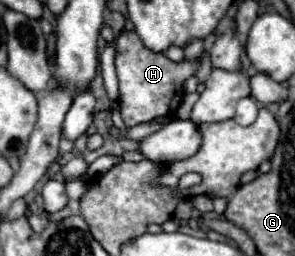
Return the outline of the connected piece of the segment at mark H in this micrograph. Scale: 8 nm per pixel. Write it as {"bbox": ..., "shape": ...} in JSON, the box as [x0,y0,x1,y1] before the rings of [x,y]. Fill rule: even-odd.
{"bbox":[116,31,198,127],"shape":[[[122,31],[116,37],[116,75],[120,85],[120,113],[126,127],[134,127],[160,113],[174,113],[184,95],[182,83],[192,77],[198,69],[198,61],[182,59],[178,63],[170,61],[164,53],[154,53],[142,45],[134,31]]]}

